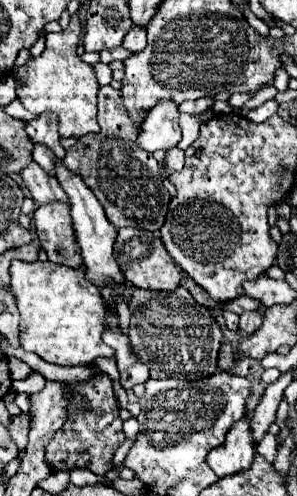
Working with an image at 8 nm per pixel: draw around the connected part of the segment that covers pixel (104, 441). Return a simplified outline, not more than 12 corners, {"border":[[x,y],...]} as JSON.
{"border":[[113,381],[67,385],[65,425],[45,447],[53,471],[107,475],[125,441]]}

